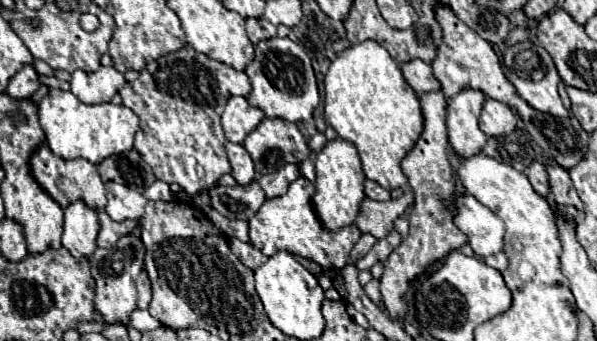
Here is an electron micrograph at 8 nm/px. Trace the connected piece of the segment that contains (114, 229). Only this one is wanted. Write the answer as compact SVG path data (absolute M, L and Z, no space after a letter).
M99 211L99 223L101 223L101 231L99 231L99 237L97 237L97 247L109 247L113 245L119 237L123 235L129 235L137 221L113 221L105 211Z

